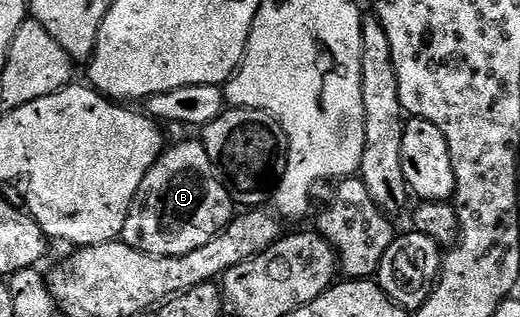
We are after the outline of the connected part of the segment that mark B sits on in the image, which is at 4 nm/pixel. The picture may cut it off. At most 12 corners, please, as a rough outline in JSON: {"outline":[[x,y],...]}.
{"outline":[[166,146],[120,242],[148,255],[203,249],[235,217],[207,149]]}

